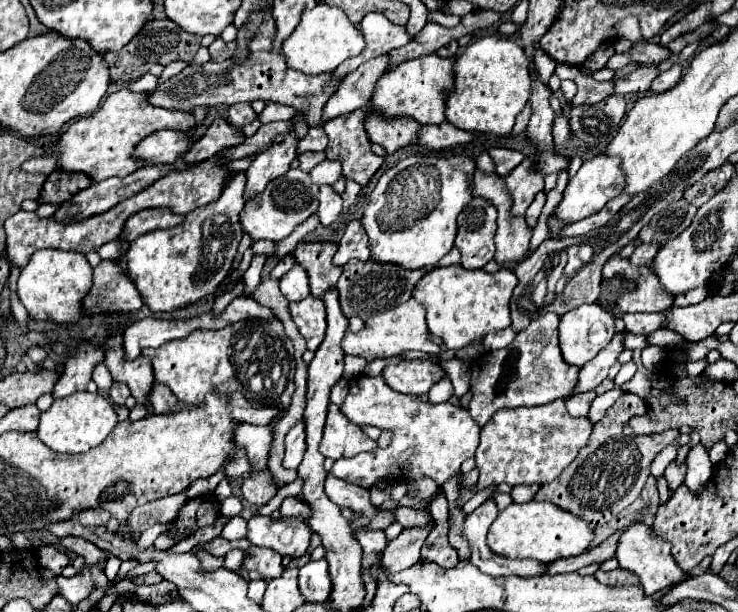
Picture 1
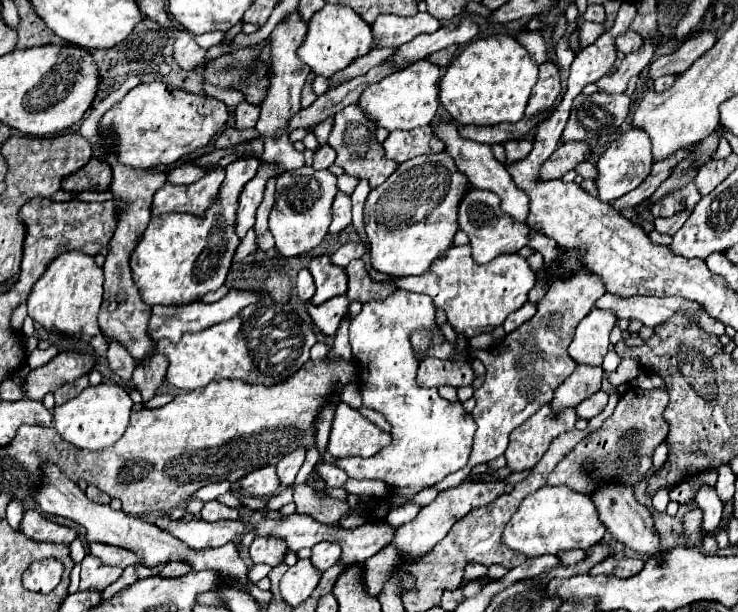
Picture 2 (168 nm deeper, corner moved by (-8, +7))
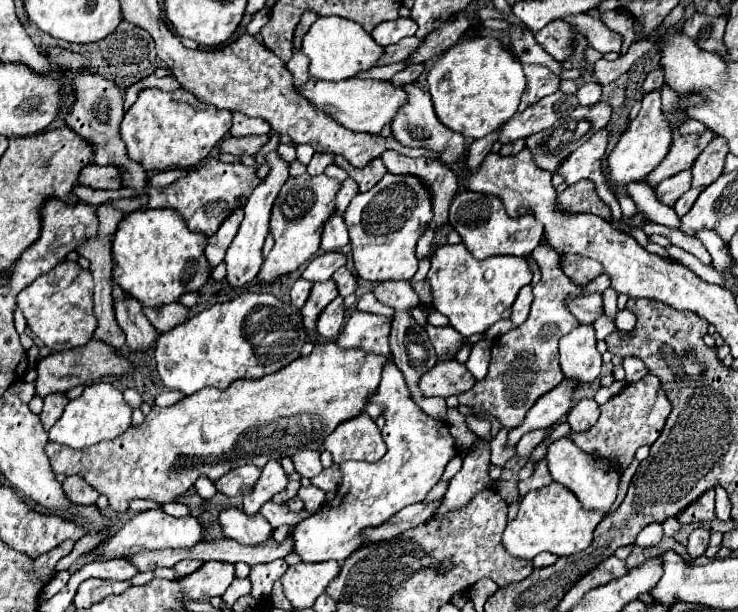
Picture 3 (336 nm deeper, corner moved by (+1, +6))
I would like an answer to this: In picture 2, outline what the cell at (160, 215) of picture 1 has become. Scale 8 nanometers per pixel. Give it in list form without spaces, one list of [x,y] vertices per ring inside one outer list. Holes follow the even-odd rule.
[[[217,168],[201,180],[187,186],[175,186],[167,182],[163,188],[157,190],[151,214],[159,216],[165,212],[187,212],[193,216],[203,216],[207,208],[217,200],[223,178],[225,170]]]

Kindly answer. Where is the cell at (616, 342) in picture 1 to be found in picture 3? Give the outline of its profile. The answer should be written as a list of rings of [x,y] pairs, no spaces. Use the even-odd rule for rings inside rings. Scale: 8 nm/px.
[[[564,379],[558,387],[542,395],[542,399],[538,399],[538,403],[534,403],[534,407],[528,411],[526,419],[514,431],[508,433],[508,445],[514,447],[524,433],[536,429],[548,429],[560,417],[564,417],[572,407],[572,397],[580,385],[582,383],[576,379]]]

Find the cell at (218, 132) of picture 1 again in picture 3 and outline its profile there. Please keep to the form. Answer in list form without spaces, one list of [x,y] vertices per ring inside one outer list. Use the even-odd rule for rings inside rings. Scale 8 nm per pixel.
[[[250,135],[250,137],[228,137],[220,143],[220,153],[230,155],[256,155],[258,149],[268,141],[268,135]]]

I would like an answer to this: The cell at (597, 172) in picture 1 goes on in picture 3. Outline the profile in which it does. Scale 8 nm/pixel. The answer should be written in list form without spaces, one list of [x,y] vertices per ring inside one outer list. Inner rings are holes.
[[[660,91],[644,93],[642,109],[640,109],[638,117],[628,123],[628,127],[620,135],[618,143],[614,145],[612,153],[608,155],[608,181],[616,187],[624,187],[632,181],[644,179],[664,159],[666,151],[670,149],[670,143],[672,143],[672,135],[670,135],[670,129],[666,127],[666,121],[662,119],[662,111],[660,111]]]

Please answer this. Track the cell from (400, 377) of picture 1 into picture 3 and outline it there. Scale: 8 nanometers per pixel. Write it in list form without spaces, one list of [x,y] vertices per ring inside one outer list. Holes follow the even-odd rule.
[[[456,359],[452,361],[440,361],[432,369],[428,369],[420,381],[418,387],[426,397],[450,397],[450,395],[460,395],[468,391],[476,383],[474,375]]]

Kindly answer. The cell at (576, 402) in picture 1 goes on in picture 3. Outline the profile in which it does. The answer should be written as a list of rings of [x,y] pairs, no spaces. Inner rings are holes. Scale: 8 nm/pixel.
[[[582,399],[570,409],[568,423],[572,431],[586,431],[598,421],[598,415],[600,415],[598,403],[594,399]]]

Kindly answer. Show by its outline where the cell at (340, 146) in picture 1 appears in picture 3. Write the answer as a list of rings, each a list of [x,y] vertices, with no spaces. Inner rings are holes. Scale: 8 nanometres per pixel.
[[[334,155],[334,163],[336,163],[338,167],[342,167],[342,169],[358,183],[360,191],[372,189],[372,187],[384,177],[384,173],[386,173],[386,167],[382,165],[380,159],[372,159],[372,161],[370,161],[366,167],[362,167],[362,169],[352,167],[352,165],[350,165],[344,157],[340,157],[340,155]]]

